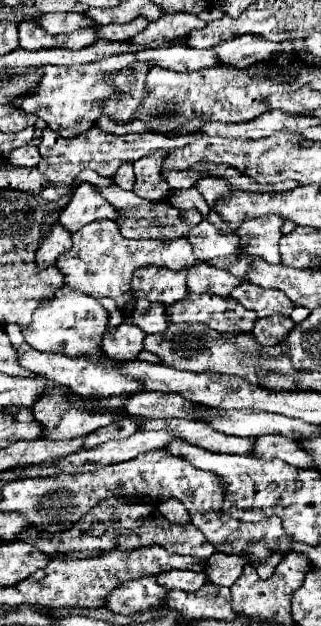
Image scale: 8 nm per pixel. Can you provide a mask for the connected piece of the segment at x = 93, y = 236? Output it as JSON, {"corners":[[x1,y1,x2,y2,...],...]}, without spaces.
{"corners":[[98,220,90,222,72,234,72,250,62,254,56,262,58,270,64,274,66,286,78,288,90,284,94,278,108,278,120,276,122,280,130,280,136,268,144,266,158,266,168,270,182,270,192,268,192,264,200,262,186,238,172,240,172,244,164,244,162,240,128,240,120,234,118,224,114,220]]}

